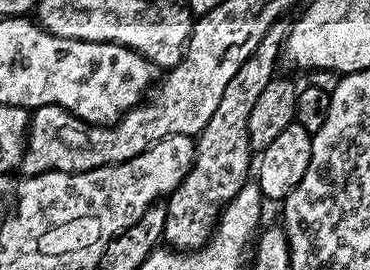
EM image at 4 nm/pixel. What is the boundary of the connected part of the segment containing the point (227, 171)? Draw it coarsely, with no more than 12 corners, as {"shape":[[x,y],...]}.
{"shape":[[290,21],[263,34],[196,137],[163,240],[207,243],[250,183],[247,122],[278,75]]}

